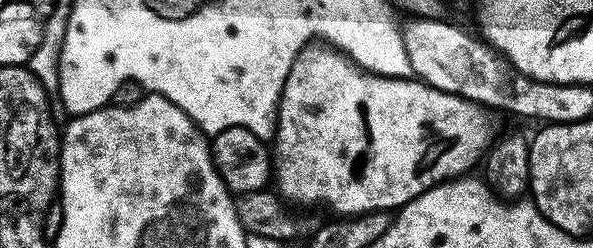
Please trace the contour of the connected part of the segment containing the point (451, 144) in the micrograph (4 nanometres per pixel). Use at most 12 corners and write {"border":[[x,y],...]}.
{"border":[[297,52],[271,177],[290,206],[397,211],[468,174],[484,105]]}

